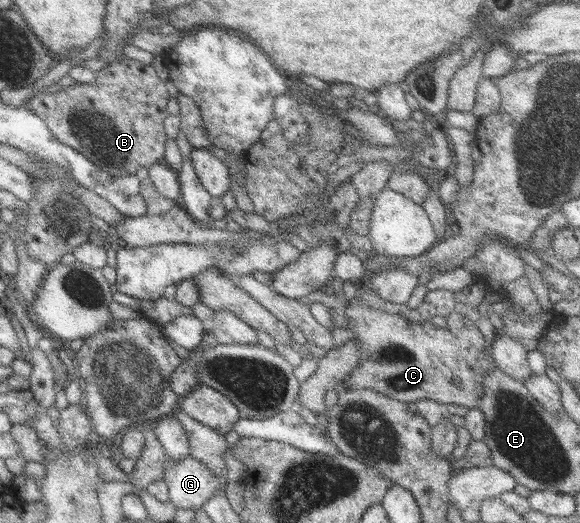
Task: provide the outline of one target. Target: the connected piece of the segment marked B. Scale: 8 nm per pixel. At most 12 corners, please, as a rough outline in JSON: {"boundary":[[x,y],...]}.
{"boundary":[[123,57],[27,106],[109,175],[163,163],[170,95]]}

